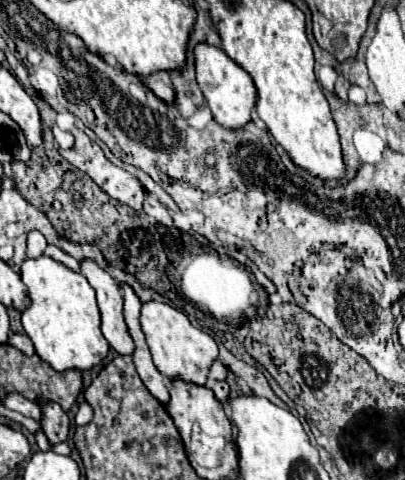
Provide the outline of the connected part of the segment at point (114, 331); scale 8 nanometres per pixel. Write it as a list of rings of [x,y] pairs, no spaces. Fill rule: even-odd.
[[[91,260],[81,262],[81,274],[97,292],[103,336],[117,354],[133,354],[135,344],[125,328],[125,318],[121,316],[121,286]]]

